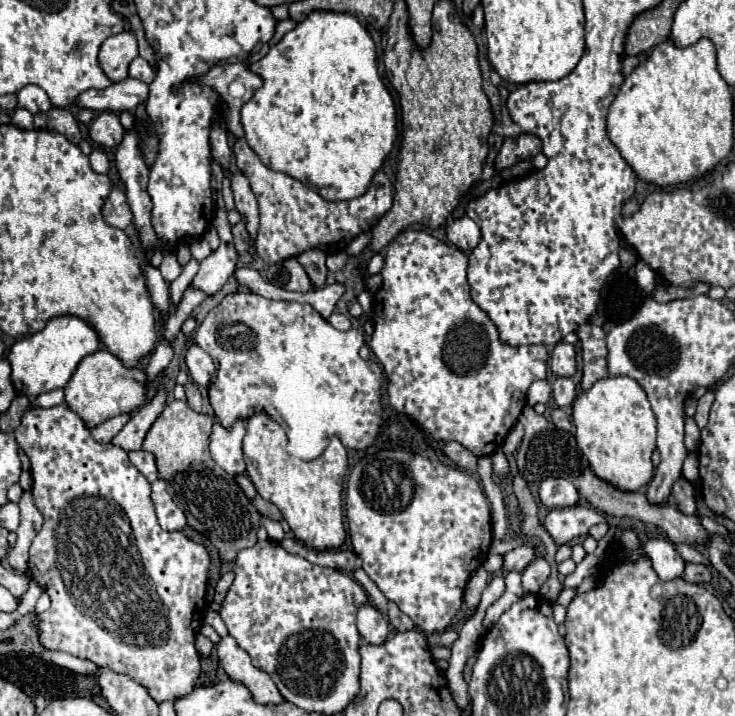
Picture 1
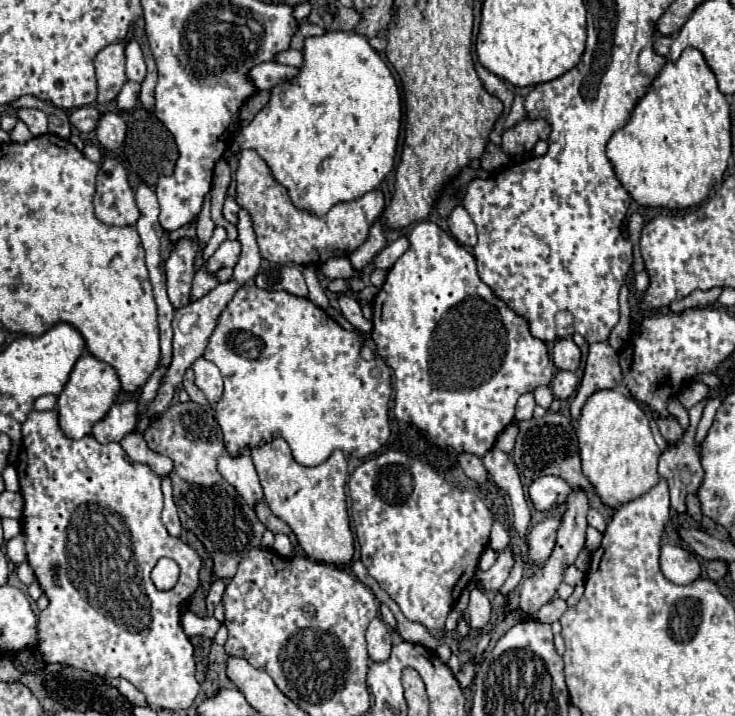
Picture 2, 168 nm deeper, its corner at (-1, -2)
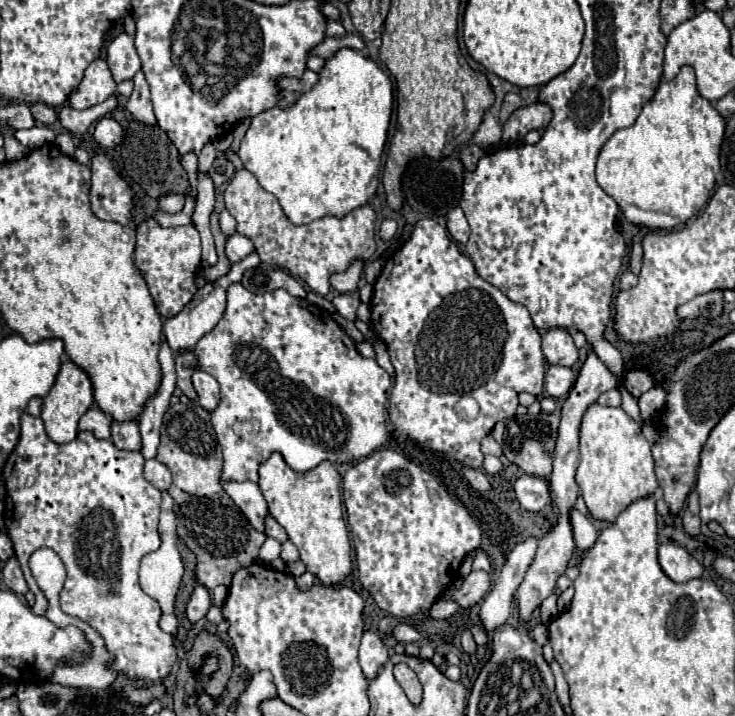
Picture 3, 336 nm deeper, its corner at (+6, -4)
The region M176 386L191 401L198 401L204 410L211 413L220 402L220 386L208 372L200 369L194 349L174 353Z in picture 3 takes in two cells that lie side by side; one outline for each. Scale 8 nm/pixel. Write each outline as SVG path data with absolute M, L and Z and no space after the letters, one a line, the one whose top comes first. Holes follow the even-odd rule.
M194 349L183 350L174 353L174 361L176 368L176 386L191 401L198 401L196 390L192 384L192 374L195 372L195 369L200 367L198 355L195 354Z
M198 368L192 374L192 384L198 396L198 404L207 412L213 412L220 402L220 386L217 380Z

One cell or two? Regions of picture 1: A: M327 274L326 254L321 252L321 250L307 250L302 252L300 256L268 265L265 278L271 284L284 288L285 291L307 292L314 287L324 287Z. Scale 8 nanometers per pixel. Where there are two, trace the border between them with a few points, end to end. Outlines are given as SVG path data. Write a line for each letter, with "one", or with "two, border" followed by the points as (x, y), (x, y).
A: two, border (296, 257), (304, 269), (309, 283), (313, 287)

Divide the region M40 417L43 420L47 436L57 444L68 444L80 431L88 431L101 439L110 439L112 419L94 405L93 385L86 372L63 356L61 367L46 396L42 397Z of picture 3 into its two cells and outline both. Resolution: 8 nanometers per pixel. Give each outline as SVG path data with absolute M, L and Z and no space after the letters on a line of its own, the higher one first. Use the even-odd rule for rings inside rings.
M63 356L61 367L53 383L53 387L46 396L42 397L40 417L43 420L47 436L57 444L68 444L79 433L78 422L81 416L94 405L93 385L86 372Z
M92 405L79 419L78 429L79 431L91 432L97 438L110 439L111 424L110 416L104 414L96 405Z

